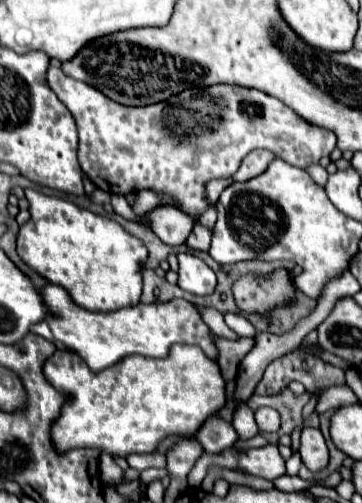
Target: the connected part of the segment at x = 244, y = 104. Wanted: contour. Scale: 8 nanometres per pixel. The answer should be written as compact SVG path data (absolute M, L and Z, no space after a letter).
M57 67L49 69L47 81L61 103L75 117L81 145L77 151L79 165L91 177L95 187L107 191L109 195L129 195L143 189L163 191L179 201L179 209L197 217L209 207L209 203L205 201L205 183L209 179L231 177L239 169L243 157L253 149L267 149L275 153L275 157L301 169L309 163L319 163L321 157L327 157L335 149L335 135L331 131L303 121L285 103L257 89L241 89L237 85L213 85L203 91L183 91L171 99L147 107L123 107L121 103L107 99L91 85L67 77Z

